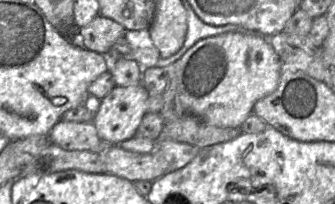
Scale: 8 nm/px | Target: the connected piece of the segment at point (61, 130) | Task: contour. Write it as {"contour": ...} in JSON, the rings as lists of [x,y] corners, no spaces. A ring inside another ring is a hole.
{"contour":[[[60,120],[51,129],[49,138],[65,150],[99,151],[104,145],[92,122],[77,123]]]}

